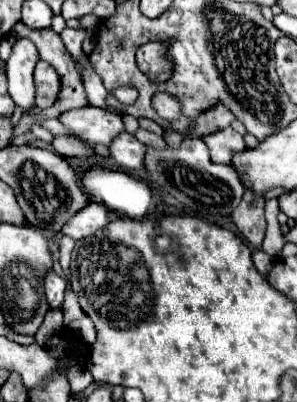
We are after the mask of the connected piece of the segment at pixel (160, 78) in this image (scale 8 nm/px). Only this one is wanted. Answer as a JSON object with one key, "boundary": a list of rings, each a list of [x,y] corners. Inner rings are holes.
{"boundary":[[[154,42],[152,48],[140,48],[140,50],[136,52],[140,70],[142,70],[152,82],[164,82],[164,80],[170,78],[172,66],[166,62],[166,52],[164,52],[164,48],[166,48],[166,44]]]}

